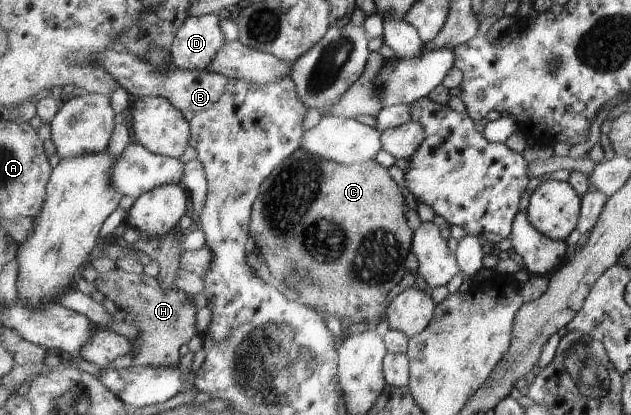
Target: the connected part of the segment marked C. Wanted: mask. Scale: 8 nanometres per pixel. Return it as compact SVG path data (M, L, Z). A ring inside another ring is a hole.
M300 148L291 157L281 162L276 170L261 184L260 194L252 207L252 222L250 223L250 235L252 242L259 249L266 265L269 267L272 278L276 282L285 283L287 287L295 290L300 295L301 303L315 308L325 316L335 316L339 319L349 319L353 324L366 321L367 325L373 327L380 321L387 320L386 311L391 302L389 293L393 287L401 285L409 270L405 267L407 255L412 252L412 239L414 231L407 225L407 203L401 187L395 183L395 179L389 175L389 169L379 165L375 160L369 160L360 164L340 164L332 162L309 153Z

